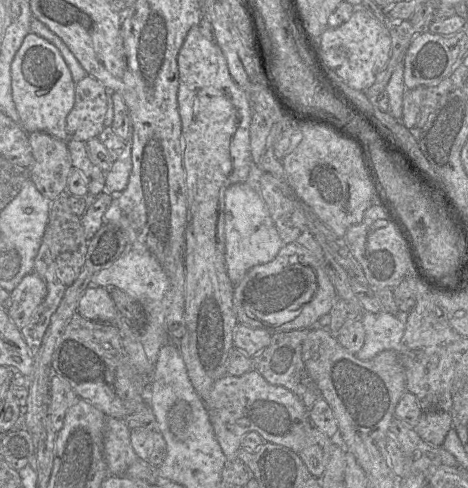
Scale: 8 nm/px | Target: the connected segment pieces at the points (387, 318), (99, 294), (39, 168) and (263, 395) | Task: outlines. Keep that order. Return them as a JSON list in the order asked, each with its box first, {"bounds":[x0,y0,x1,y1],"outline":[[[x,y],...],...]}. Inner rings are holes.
[{"bounds":[354,311,405,360],"outline":[[[381,311],[364,312],[359,318],[363,322],[365,341],[362,348],[354,354],[360,360],[369,360],[384,350],[398,352],[399,344],[405,332],[405,321]]]},{"bounds":[77,286,116,323],"outline":[[[89,286],[79,300],[77,313],[91,321],[114,323],[116,309],[108,288]]]},{"bounds":[28,132,72,202],"outline":[[[45,132],[28,133],[32,164],[28,167],[29,179],[50,202],[66,191],[67,178],[72,169],[65,141]]]},{"bounds":[202,368,312,460],"outline":[[[253,368],[241,376],[224,375],[214,383],[209,395],[202,401],[227,460],[237,460],[242,440],[249,432],[257,432],[265,442],[279,444],[299,453],[312,426],[308,408],[293,392],[268,383]]]}]

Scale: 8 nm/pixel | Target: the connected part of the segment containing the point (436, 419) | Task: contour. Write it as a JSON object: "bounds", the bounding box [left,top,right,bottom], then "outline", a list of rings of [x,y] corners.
{"bounds":[414,410,452,447],"outline":[[[429,410],[421,414],[414,428],[426,443],[441,447],[452,426],[452,416],[450,412]]]}

